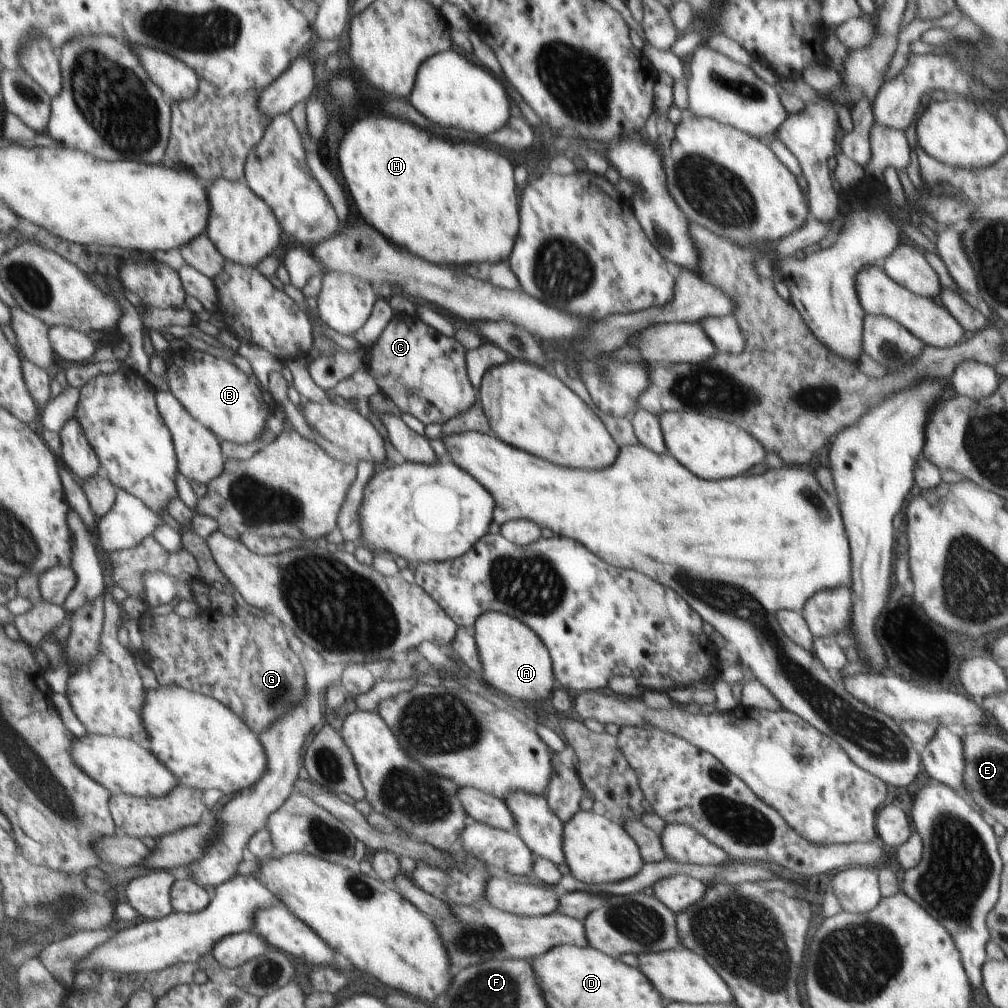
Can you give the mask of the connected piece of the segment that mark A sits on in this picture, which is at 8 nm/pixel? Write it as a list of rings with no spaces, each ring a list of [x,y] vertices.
[[[489,611],[477,618],[473,627],[474,643],[482,668],[482,683],[519,700],[543,700],[553,686],[551,652],[525,623],[508,614]]]

